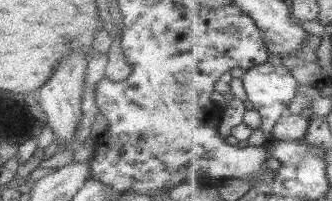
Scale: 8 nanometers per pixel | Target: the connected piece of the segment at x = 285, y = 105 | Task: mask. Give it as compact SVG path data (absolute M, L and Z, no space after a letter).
M275 61L246 70L242 80L247 99L262 115L262 131L271 135L277 122L288 113L300 83L288 67Z

